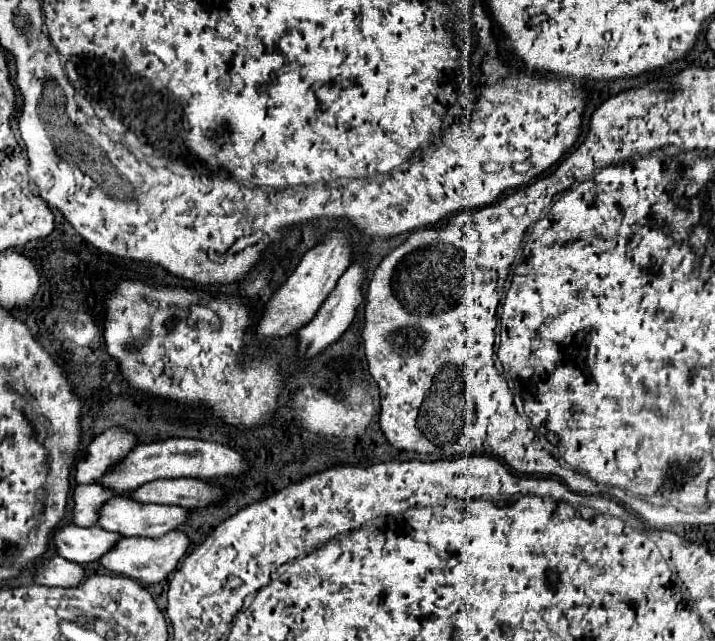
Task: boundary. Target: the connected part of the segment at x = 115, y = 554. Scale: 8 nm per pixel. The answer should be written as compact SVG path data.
M169 532L155 540L153 538L119 538L117 544L99 558L99 564L115 574L125 574L133 580L155 584L165 580L167 574L177 568L177 562L187 552L187 546L189 546L189 538L183 532Z

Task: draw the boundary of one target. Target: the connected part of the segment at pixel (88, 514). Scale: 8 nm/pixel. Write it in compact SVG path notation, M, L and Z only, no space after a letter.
M85 484L73 490L73 524L77 526L93 526L97 524L97 510L101 502L107 502L113 492L105 490L99 484Z

